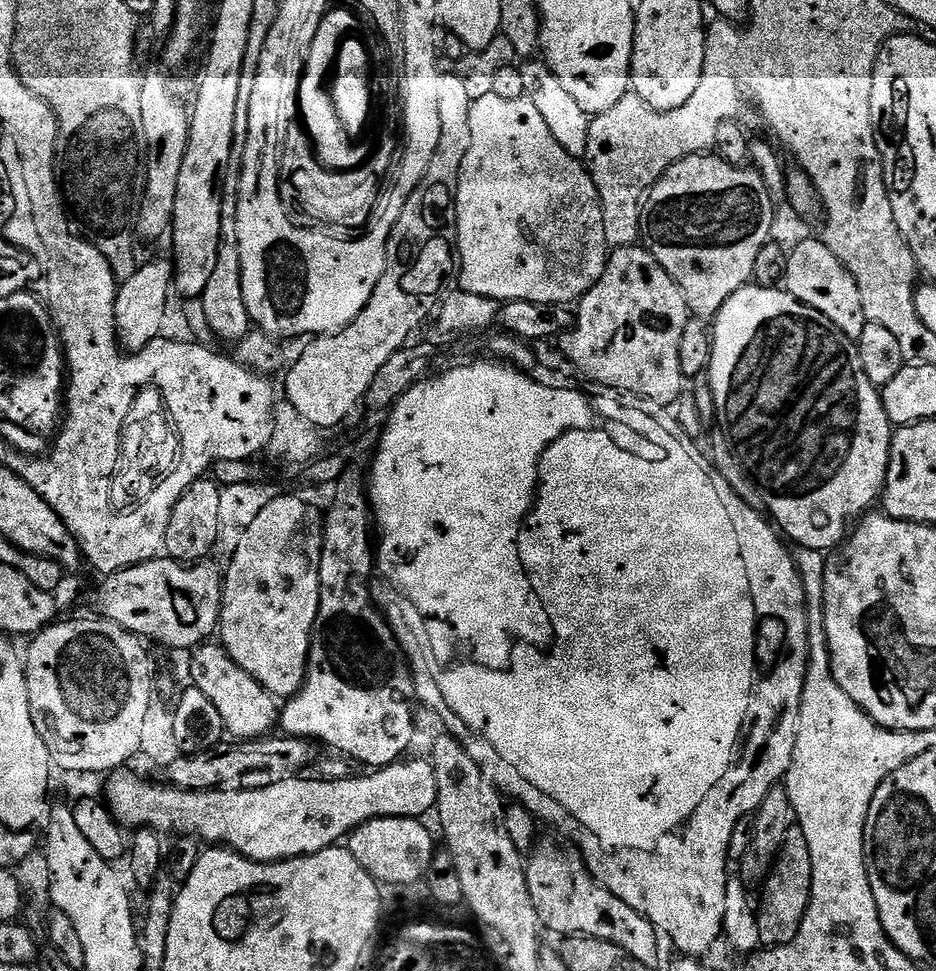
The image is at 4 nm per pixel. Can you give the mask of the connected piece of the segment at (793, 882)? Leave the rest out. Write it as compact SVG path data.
M794 826L791 830L786 834L786 842L782 842L782 850L776 856L776 865L772 867L772 872L769 874L768 879L764 881L762 885L762 891L764 893L761 894L760 900L758 896L758 907L756 908L756 921L758 922L758 938L760 939L761 945L765 949L769 948L777 948L778 946L784 946L789 944L790 942L794 942L794 938L796 937L796 932L802 926L802 918L806 914L806 910L810 906L810 898L812 897L812 863L810 862L810 846L806 846L806 838L802 834L802 830L799 826Z

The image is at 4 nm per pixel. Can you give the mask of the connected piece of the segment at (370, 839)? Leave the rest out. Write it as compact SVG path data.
M380 817L356 828L349 835L346 846L374 880L410 884L427 875L436 851L432 834L423 824L417 817Z

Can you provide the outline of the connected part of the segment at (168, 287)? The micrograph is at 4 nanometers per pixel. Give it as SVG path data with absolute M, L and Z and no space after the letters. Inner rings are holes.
M171 259L141 263L130 279L123 281L116 290L116 338L125 353L141 352L150 342L161 339L162 318L174 292L174 264Z

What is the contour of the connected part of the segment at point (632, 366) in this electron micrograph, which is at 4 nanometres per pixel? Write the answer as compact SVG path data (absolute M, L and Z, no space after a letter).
M629 246L627 248L615 249L609 255L608 265L602 274L602 278L598 278L595 286L585 296L580 297L578 307L580 309L575 309L572 327L559 337L558 348L573 363L581 377L584 375L586 379L593 380L596 384L601 384L604 390L611 390L629 396L640 396L643 400L652 400L661 406L675 405L680 397L685 395L686 388L684 388L684 384L686 384L686 378L682 374L682 366L678 362L678 350L682 350L682 330L686 330L690 319L688 300L682 294L680 287L674 282L674 278L670 278L670 274L666 274L666 270L662 270L660 263L649 254L647 248L643 246Z

